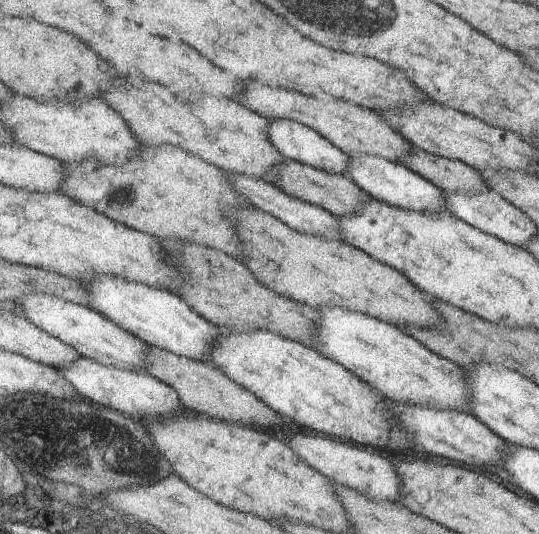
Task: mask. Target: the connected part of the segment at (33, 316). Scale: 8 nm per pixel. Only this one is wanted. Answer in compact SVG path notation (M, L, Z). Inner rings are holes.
M30 294L17 304L21 307L21 316L61 341L72 345L82 357L120 370L147 372L148 361L151 358L149 345L128 330L121 328L100 311L80 304L72 304L49 294Z

